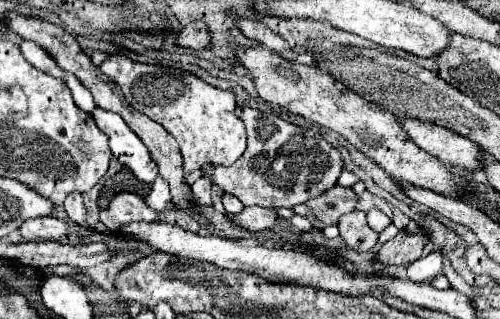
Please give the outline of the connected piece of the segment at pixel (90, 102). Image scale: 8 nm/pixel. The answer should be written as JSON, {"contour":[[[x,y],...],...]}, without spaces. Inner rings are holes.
{"contour":[[[68,77],[70,81],[64,81],[66,85],[68,85],[68,89],[72,91],[72,97],[74,97],[74,103],[76,103],[76,107],[80,107],[82,111],[86,111],[86,113],[90,113],[96,105],[94,105],[94,99],[92,99],[92,93],[78,81],[78,79],[74,79],[74,77]]]}

